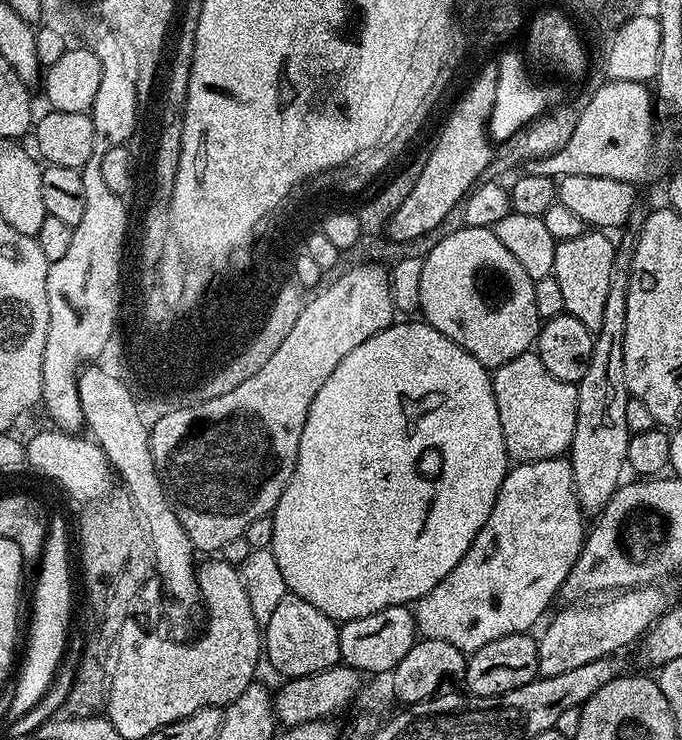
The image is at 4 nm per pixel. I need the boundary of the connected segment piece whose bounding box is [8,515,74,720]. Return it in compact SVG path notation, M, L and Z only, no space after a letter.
M53 515L48 521L48 533L44 549L40 555L40 563L36 576L36 589L32 592L32 621L28 624L28 645L23 645L24 661L19 661L18 671L15 673L16 685L12 688L12 697L8 700L9 717L12 720L22 718L28 711L38 705L40 699L51 686L60 664L64 660L64 651L68 645L68 631L72 620L72 568L74 572L74 560L68 557L68 524L60 516Z

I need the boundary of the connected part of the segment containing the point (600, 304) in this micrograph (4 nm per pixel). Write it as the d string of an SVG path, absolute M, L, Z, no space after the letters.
M585 230L578 238L561 240L554 250L551 276L562 290L562 302L567 315L578 318L586 330L593 334L602 326L602 313L606 307L606 294L610 291L610 274L614 270L616 244L611 235L600 230Z

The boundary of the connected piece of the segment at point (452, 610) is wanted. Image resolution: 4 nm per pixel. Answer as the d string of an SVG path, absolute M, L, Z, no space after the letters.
M555 456L509 467L498 490L494 510L490 518L486 518L486 526L478 530L462 562L458 562L430 594L416 601L417 633L425 640L450 642L459 652L471 654L486 646L486 642L494 642L494 638L532 630L536 623L541 623L540 615L551 606L552 600L554 604L562 582L566 582L574 562L578 562L586 535L584 520L586 513L580 509L574 490L571 459Z

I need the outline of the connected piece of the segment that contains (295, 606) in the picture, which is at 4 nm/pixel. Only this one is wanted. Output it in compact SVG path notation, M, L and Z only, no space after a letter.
M291 594L281 598L268 624L263 625L262 648L267 663L269 660L284 678L312 676L315 672L337 667L341 663L337 621L322 614L322 610L310 606L310 602Z

